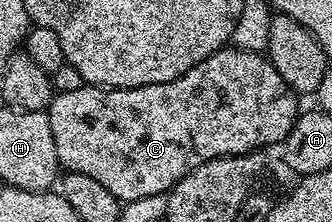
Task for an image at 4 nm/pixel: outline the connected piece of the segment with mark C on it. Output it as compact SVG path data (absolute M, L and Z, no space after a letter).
M227 47L216 50L212 55L208 55L208 59L196 63L196 67L184 71L184 75L180 75L168 83L152 83L131 89L107 89L86 85L80 91L54 93L50 99L48 112L50 114L50 126L52 127L52 139L56 139L56 155L58 156L59 166L71 173L89 175L91 179L97 179L103 187L108 187L108 191L112 191L112 195L116 195L119 201L125 203L144 199L145 196L160 196L169 193L170 188L177 181L184 179L184 175L188 175L188 171L196 171L196 167L200 167L212 159L235 157L236 155L262 151L265 150L265 145L281 146L282 142L286 140L288 131L292 131L292 127L298 118L300 112L298 101L300 101L299 94L290 89L288 83L284 83L284 79L280 79L276 67L272 67L269 57L261 52Z

